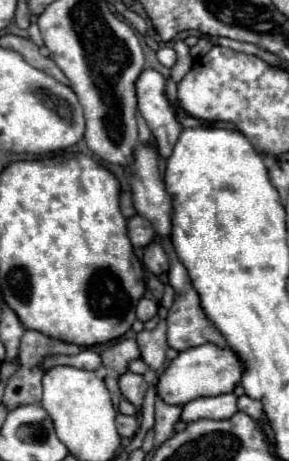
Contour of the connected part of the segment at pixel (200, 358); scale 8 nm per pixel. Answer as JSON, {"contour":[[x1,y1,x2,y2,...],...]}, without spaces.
{"contour":[[206,343,200,347,180,351,178,357,172,359,170,365,160,373,156,393,168,405,184,405,198,397,232,393,236,383,240,381,240,373,242,373,242,363,232,353,232,349,220,349,214,347,212,343]]}

